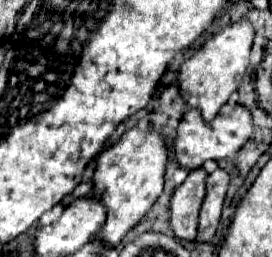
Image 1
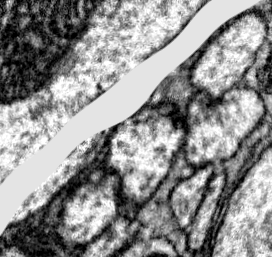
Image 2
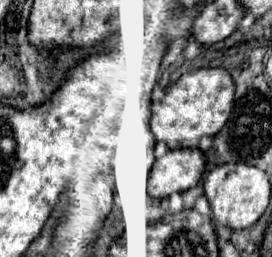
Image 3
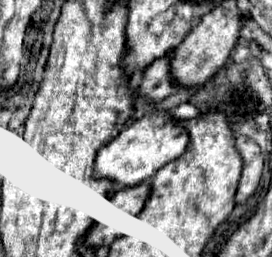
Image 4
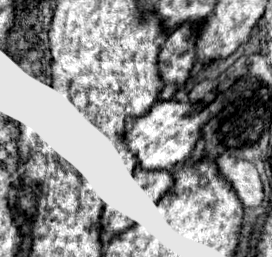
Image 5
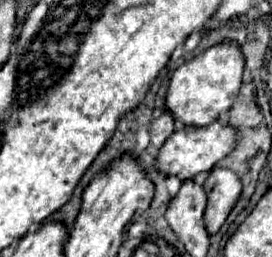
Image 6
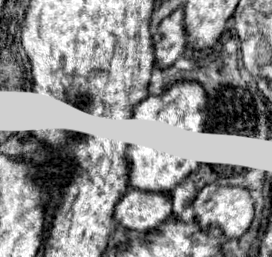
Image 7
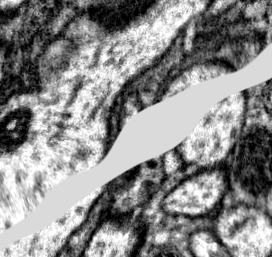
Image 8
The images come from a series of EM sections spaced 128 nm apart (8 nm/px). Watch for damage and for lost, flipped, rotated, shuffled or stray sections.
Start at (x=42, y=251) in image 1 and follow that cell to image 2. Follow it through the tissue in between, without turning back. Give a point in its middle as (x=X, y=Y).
(x=94, y=205)

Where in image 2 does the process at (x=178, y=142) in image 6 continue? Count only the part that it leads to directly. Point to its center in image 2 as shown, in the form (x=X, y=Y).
(x=215, y=128)

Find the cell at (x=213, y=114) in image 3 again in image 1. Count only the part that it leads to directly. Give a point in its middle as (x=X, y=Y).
(x=207, y=81)

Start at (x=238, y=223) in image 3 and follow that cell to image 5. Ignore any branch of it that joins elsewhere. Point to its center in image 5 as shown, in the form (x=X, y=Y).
(x=242, y=176)

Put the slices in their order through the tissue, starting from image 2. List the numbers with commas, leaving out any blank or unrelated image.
2, 1, 6, 8, 3, 7, 5, 4

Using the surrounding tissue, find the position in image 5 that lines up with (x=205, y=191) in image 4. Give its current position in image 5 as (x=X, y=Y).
(x=206, y=195)

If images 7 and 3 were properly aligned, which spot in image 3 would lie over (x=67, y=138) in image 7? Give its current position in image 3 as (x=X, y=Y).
(x=68, y=119)

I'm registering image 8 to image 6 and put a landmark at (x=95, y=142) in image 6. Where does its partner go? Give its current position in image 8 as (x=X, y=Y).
(x=100, y=146)

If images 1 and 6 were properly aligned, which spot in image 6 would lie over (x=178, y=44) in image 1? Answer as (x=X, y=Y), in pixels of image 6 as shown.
(x=182, y=45)

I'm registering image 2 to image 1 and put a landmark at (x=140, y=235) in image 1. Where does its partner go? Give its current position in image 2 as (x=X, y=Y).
(x=138, y=241)

